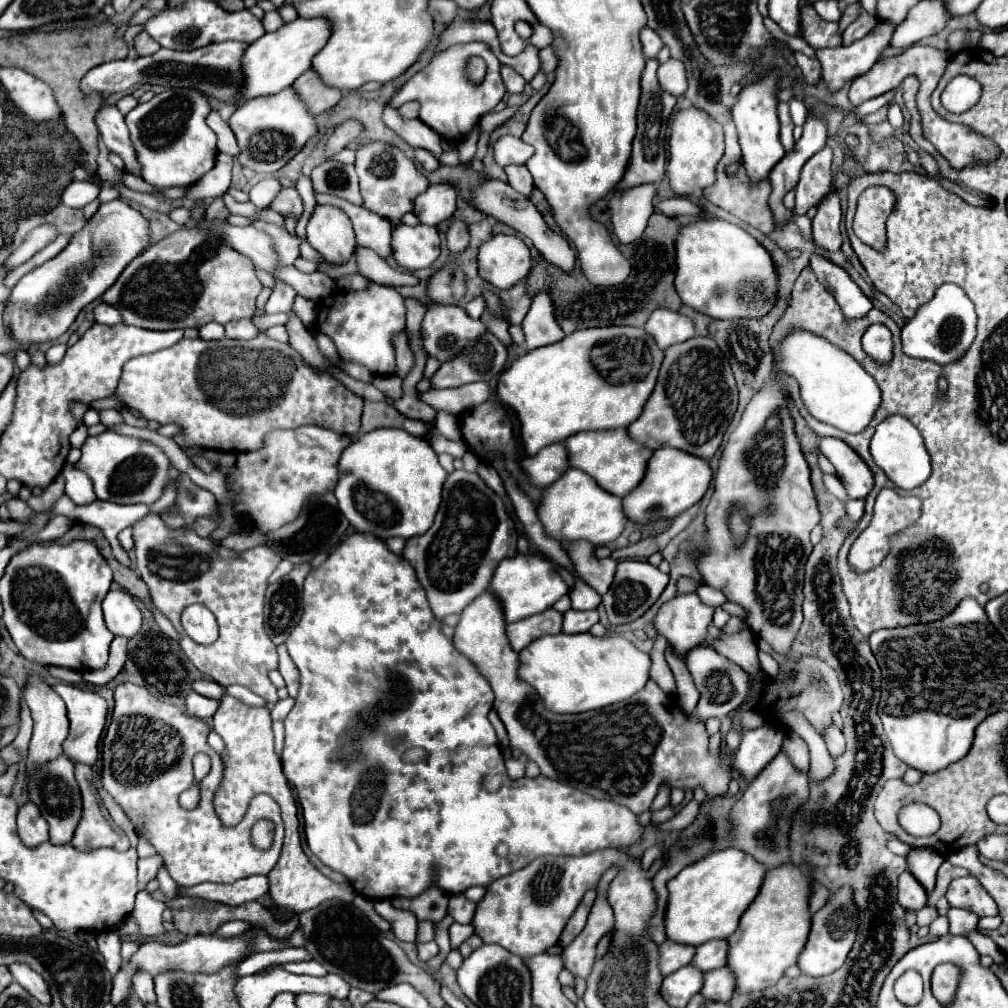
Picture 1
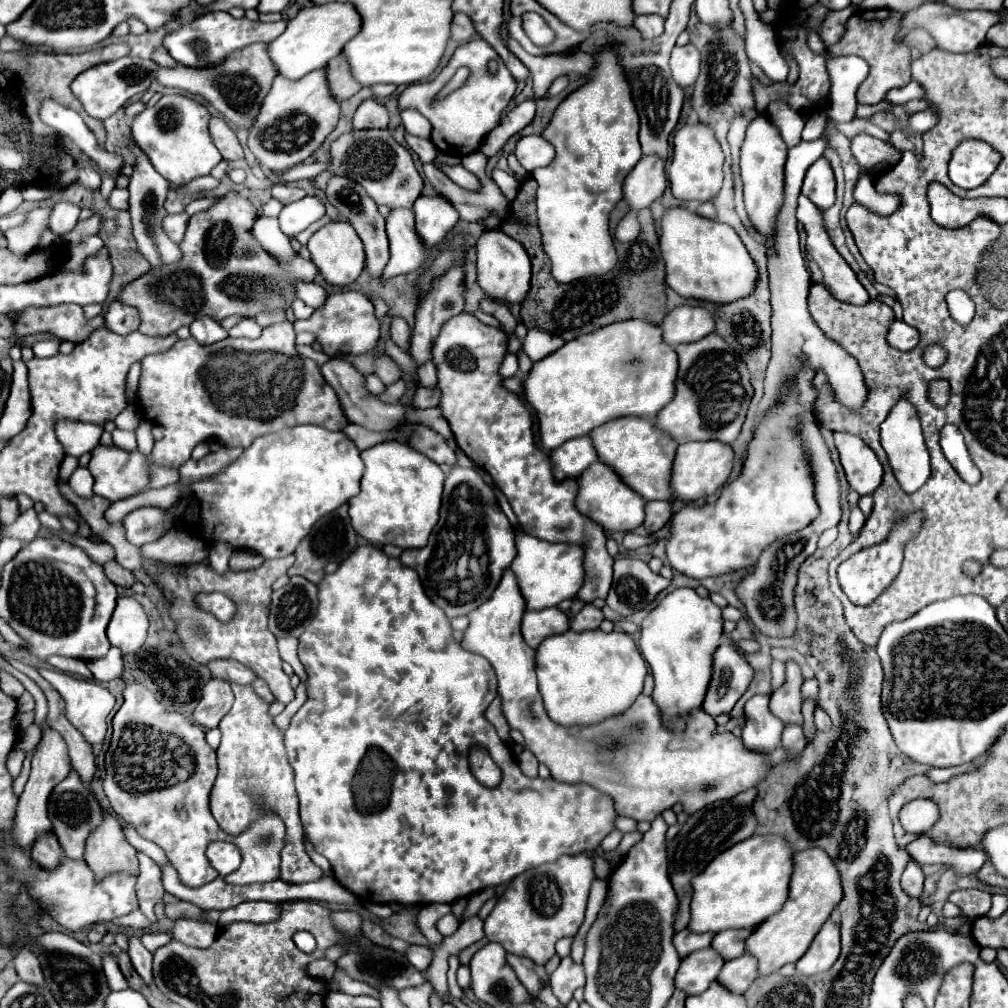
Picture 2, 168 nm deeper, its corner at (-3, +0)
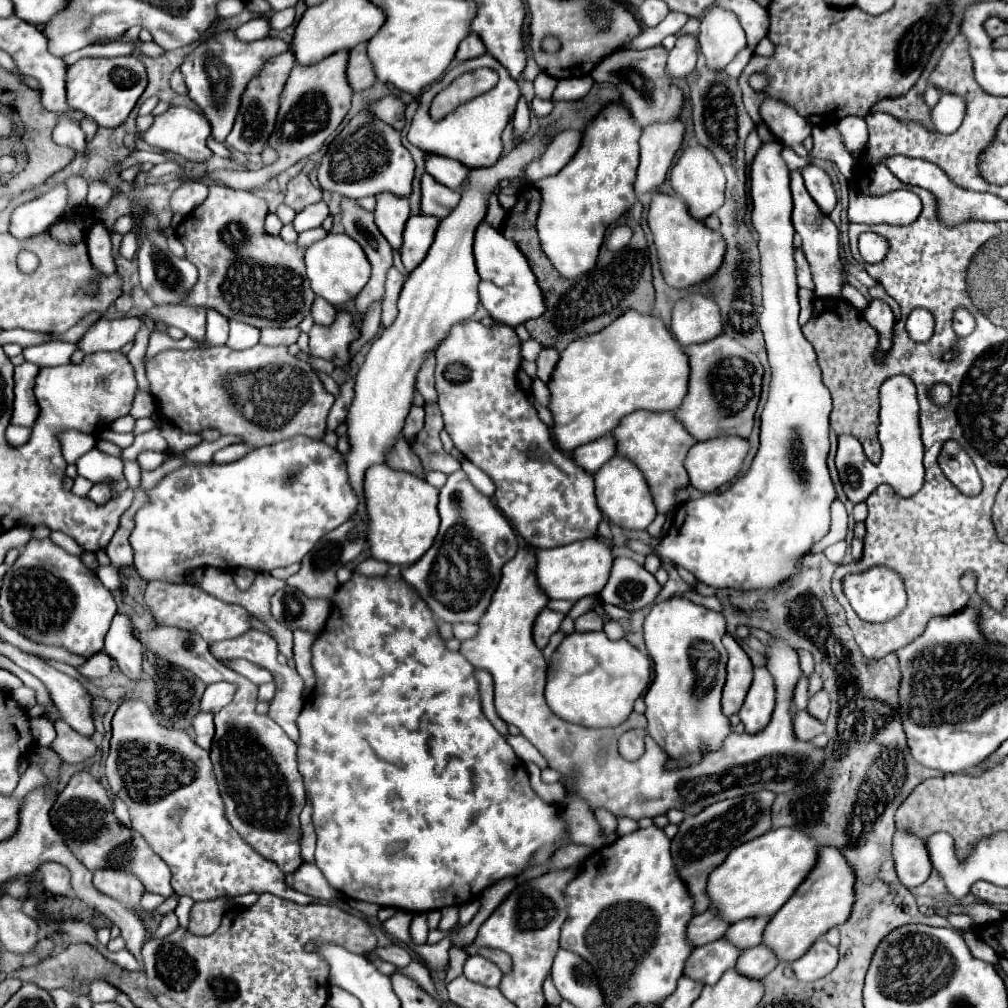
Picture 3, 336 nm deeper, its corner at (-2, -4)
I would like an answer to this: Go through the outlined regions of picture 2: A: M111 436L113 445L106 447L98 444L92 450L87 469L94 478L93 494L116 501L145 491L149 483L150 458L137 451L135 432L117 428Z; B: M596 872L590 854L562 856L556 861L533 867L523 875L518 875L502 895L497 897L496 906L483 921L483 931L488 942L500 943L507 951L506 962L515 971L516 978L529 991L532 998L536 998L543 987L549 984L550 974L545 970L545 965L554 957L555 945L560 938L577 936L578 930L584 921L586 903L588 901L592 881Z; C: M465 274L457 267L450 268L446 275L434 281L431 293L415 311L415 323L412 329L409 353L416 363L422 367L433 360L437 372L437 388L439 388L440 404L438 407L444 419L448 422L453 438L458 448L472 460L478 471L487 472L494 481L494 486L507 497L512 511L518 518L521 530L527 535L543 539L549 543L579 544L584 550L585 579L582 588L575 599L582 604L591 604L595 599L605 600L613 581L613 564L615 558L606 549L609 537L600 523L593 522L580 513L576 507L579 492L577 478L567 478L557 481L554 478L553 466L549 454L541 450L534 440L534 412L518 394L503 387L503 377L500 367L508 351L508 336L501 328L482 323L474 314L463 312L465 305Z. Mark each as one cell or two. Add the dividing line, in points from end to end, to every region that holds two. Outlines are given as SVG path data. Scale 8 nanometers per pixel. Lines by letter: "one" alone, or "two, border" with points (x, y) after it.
A: two, border (113, 444), (118, 445), (124, 450), (136, 450)
B: two, border (507, 953), (511, 952), (520, 956), (526, 956), (537, 964), (544, 966)
C: two, border (463, 312), (452, 316), (440, 328), (431, 347), (433, 359)

